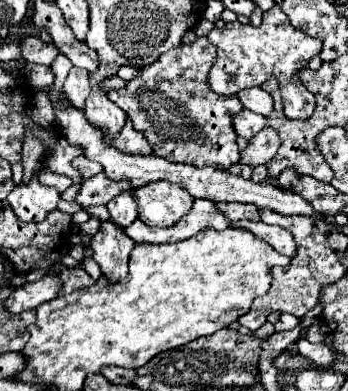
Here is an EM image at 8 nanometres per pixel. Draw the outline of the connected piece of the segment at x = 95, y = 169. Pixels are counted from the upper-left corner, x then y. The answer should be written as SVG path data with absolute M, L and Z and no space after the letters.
M76 157L74 161L72 161L72 165L82 173L82 177L84 179L88 179L88 177L92 177L92 175L96 175L96 173L100 173L102 171L102 165L98 165L96 161L90 161L90 159L86 159L86 157Z

